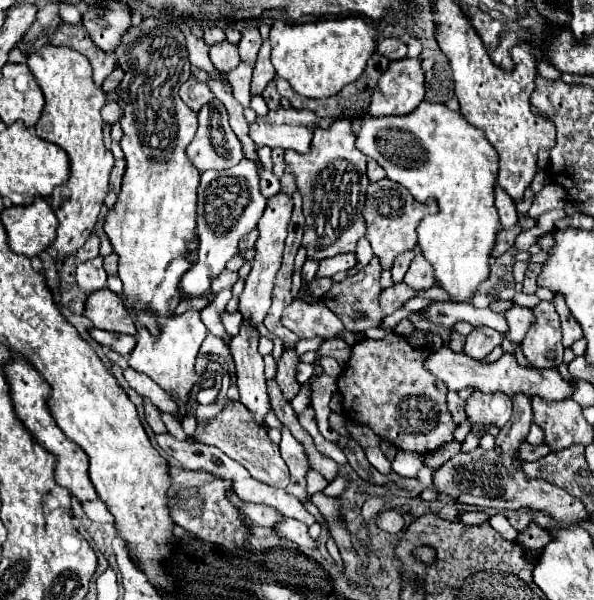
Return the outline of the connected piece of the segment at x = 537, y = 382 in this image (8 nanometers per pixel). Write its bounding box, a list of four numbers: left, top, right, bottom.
[425,347,573,401]

